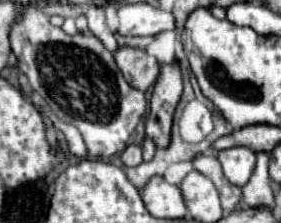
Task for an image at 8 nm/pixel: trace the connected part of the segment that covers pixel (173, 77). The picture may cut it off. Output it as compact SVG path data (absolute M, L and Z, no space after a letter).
M177 63L163 65L161 75L153 87L153 97L149 105L149 115L145 121L147 137L157 147L169 147L171 143L171 127L177 103L183 93L181 69Z

